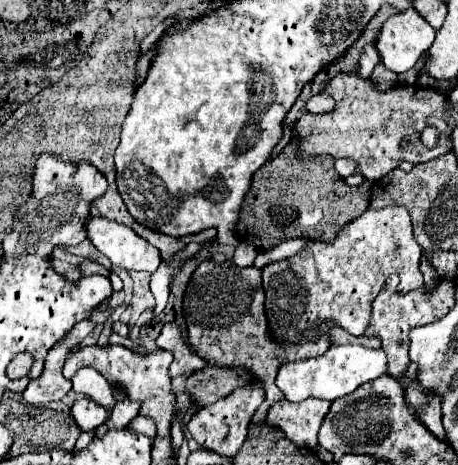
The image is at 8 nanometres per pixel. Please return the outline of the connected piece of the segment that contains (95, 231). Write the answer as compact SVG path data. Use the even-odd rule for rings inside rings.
M104 217L88 219L88 239L104 253L112 265L124 269L144 269L154 273L160 265L160 251L138 237L130 227Z

